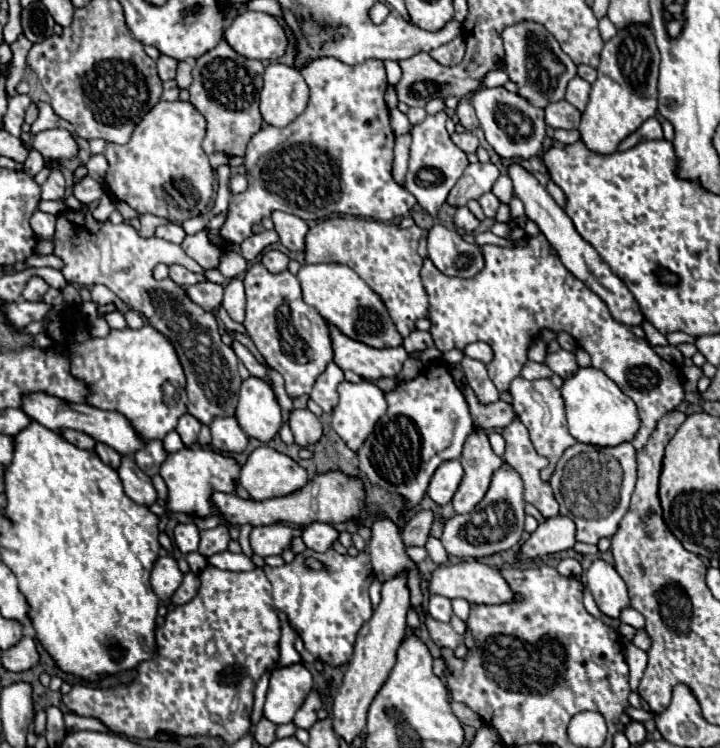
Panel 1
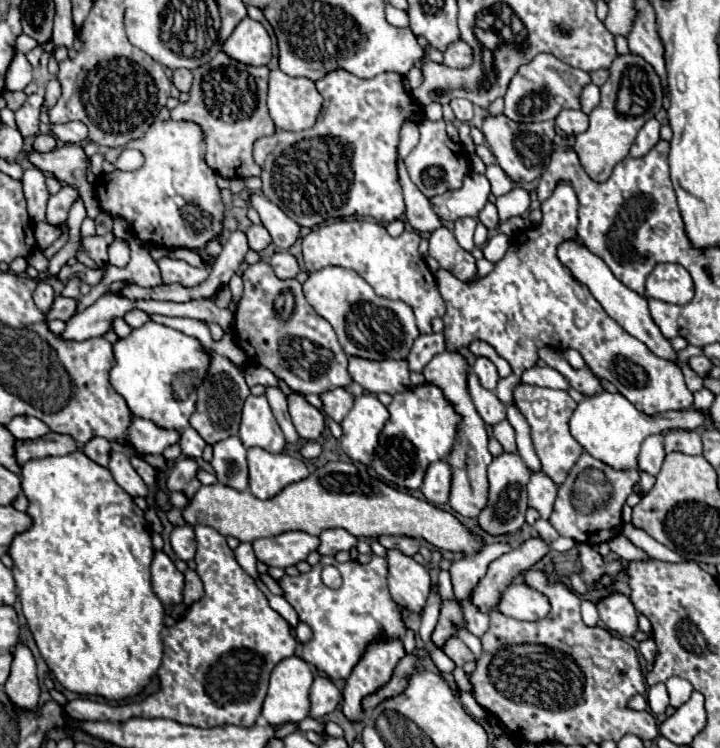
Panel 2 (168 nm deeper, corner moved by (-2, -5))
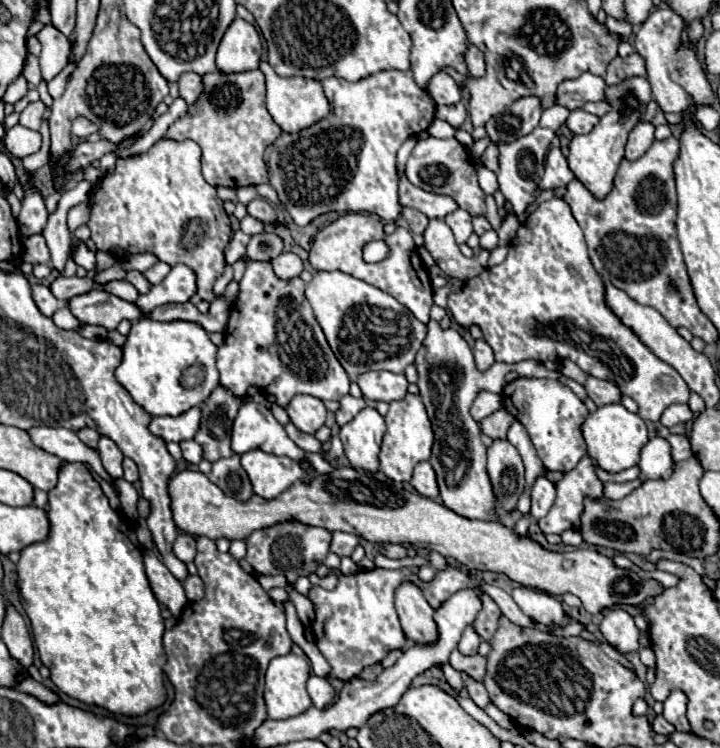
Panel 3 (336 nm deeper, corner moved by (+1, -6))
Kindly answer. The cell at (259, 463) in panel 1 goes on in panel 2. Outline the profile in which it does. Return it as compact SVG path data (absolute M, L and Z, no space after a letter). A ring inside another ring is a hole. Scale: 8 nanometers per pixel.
M260 447L248 449L250 467L250 491L258 499L270 499L278 495L286 485L296 483L308 475L308 467L286 453L268 453Z

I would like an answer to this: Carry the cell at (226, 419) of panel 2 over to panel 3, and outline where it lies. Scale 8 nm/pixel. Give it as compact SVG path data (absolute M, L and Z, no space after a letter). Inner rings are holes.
M217 384L217 388L209 394L209 398L199 406L201 424L195 434L195 440L203 446L203 456L209 462L233 454L231 428L245 398L247 394L235 396L231 390Z

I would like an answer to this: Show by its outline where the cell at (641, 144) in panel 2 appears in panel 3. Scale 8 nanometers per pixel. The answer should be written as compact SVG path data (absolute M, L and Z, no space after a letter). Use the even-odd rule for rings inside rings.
M639 122L633 128L633 132L629 134L629 142L627 142L627 148L625 148L625 158L627 160L637 160L639 156L643 156L655 140L653 132L655 132L655 126L651 122Z

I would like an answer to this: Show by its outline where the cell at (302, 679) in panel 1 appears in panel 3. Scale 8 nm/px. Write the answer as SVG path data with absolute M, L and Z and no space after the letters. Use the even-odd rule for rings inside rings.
M293 652L271 660L265 674L265 704L269 718L281 720L307 712L311 706L311 698L305 690L307 678L309 662Z

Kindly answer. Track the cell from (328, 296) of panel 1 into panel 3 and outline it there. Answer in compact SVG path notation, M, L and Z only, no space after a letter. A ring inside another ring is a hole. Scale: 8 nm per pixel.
M341 270L315 272L313 280L307 284L305 298L309 300L333 354L351 380L367 370L405 372L405 368L413 364L415 354L427 336L427 326L391 294Z

